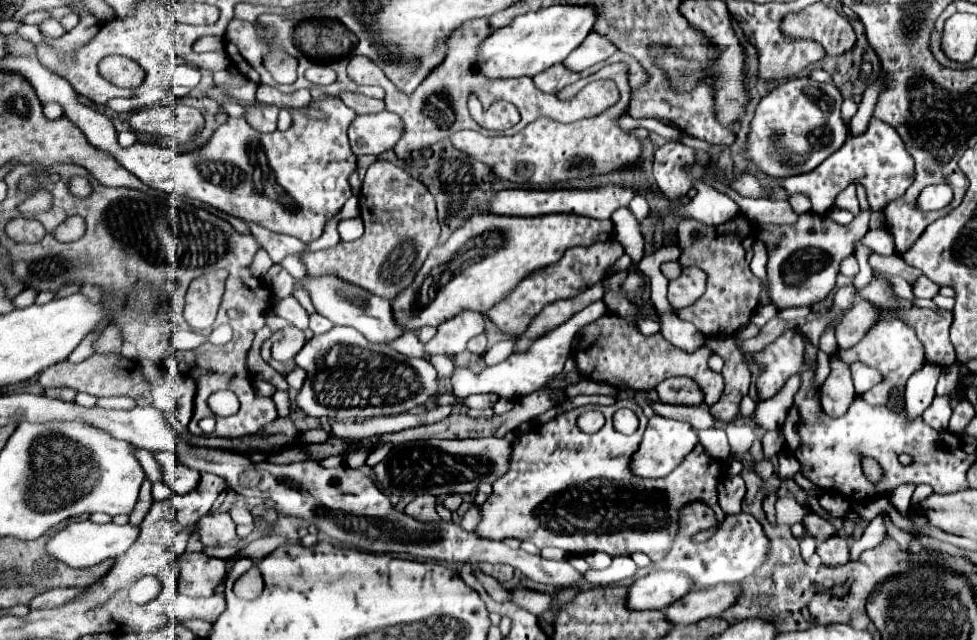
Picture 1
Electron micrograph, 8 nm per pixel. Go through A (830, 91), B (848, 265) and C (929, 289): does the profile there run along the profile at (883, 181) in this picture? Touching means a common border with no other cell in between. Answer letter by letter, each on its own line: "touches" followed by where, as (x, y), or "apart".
A: touches (819, 163)
B: apart
C: apart

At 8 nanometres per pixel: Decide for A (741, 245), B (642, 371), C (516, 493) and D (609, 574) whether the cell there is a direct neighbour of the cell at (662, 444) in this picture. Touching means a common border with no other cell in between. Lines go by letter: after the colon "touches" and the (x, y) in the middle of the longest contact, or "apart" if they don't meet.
A: apart
B: apart
C: touches (659, 477)
D: apart

